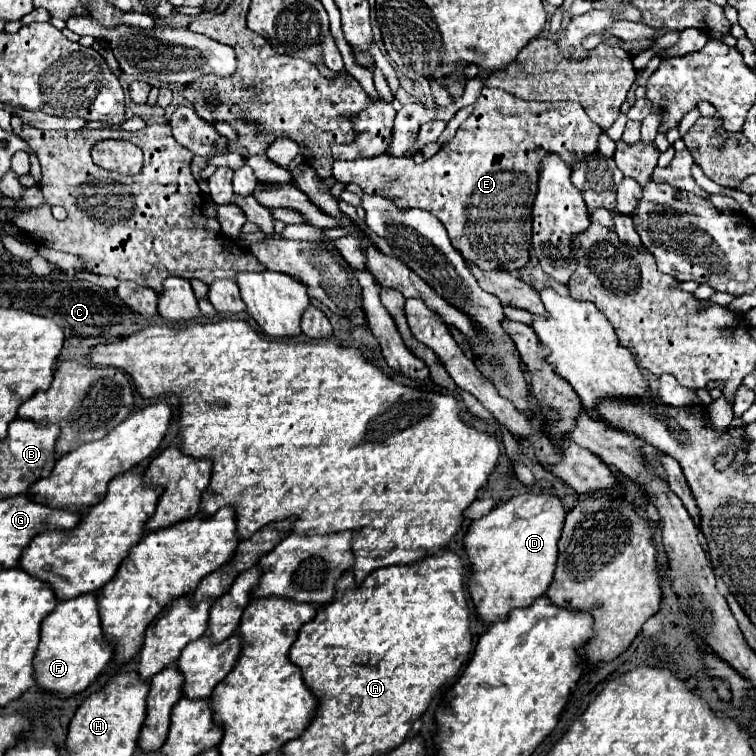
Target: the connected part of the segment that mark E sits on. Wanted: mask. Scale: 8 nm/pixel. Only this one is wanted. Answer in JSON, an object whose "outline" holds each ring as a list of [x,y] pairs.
{"outline":[[[482,89],[482,95],[474,105],[474,113],[458,127],[456,137],[448,145],[440,147],[440,151],[422,165],[416,165],[406,157],[380,155],[374,159],[334,161],[332,175],[338,183],[358,183],[358,187],[368,195],[382,193],[386,199],[392,199],[400,211],[418,207],[438,213],[452,245],[464,259],[474,261],[482,271],[516,271],[530,259],[532,203],[538,187],[540,161],[544,155],[556,153],[572,167],[576,159],[584,159],[584,155],[598,151],[598,137],[602,129],[590,121],[580,103],[573,101],[524,101],[502,89]]]}

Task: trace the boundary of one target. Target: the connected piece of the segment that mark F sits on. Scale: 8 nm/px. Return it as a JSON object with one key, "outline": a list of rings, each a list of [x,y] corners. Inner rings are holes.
{"outline":[[[86,593],[70,601],[60,601],[44,619],[40,629],[40,645],[34,657],[34,679],[42,691],[68,699],[70,695],[84,691],[106,667],[110,657],[112,645],[102,635],[96,595]]]}

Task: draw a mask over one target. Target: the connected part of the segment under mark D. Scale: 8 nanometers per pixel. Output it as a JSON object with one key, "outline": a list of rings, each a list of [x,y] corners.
{"outline":[[[526,493],[518,495],[496,509],[492,509],[488,515],[482,519],[474,521],[468,527],[468,533],[462,541],[466,555],[472,565],[470,581],[468,581],[468,591],[472,597],[472,603],[476,607],[476,615],[480,617],[482,623],[490,625],[496,621],[508,619],[508,613],[516,607],[530,607],[530,603],[538,597],[542,597],[554,577],[554,567],[556,567],[556,557],[558,557],[558,539],[560,531],[564,527],[564,507],[558,497],[546,495],[546,493]]]}

